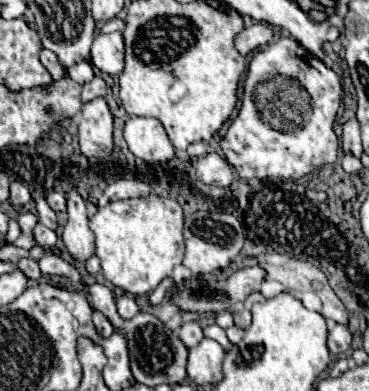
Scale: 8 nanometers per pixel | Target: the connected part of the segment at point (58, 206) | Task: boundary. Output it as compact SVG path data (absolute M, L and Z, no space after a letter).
M51 192L49 196L47 196L47 204L55 210L55 212L63 212L65 210L65 194L61 194L61 192Z

